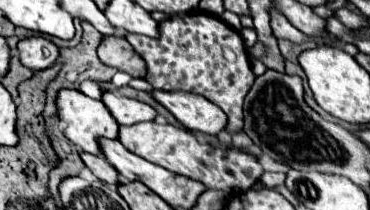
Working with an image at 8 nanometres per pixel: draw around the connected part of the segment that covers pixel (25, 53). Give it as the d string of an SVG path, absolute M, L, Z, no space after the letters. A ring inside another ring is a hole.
M29 37L29 39L23 39L23 41L19 41L17 49L19 49L21 63L25 67L29 67L31 71L49 69L49 67L53 67L57 63L57 57L59 57L57 45L53 45L45 37Z

